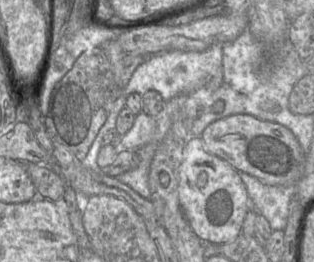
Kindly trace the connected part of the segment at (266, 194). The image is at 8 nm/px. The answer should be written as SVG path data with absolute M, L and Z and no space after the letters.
M239 172L239 175L249 195L252 208L267 219L273 231L284 231L290 201L296 196L296 184L268 185L245 172Z

